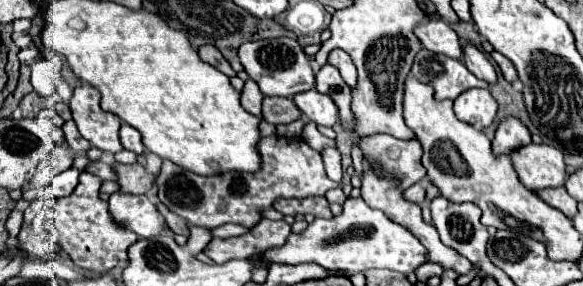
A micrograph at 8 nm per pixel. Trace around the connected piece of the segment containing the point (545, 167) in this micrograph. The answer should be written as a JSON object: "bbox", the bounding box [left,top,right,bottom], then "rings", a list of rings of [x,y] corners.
{"bbox":[511,143,565,189],"rings":[[[529,143],[511,153],[513,167],[521,183],[531,189],[559,187],[565,181],[565,159],[563,153],[553,145]]]}

